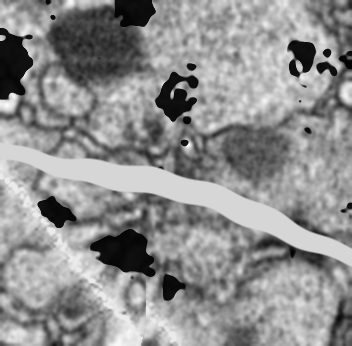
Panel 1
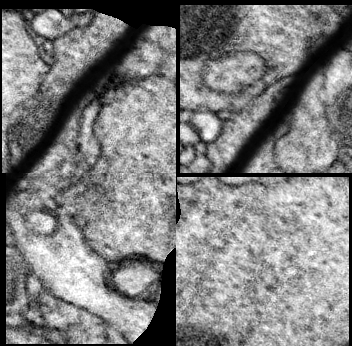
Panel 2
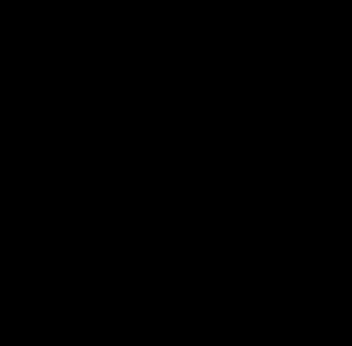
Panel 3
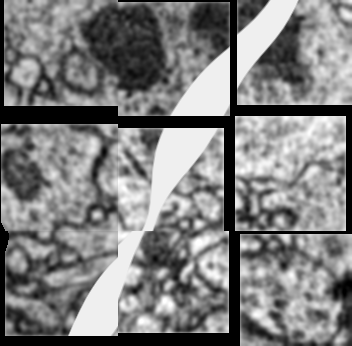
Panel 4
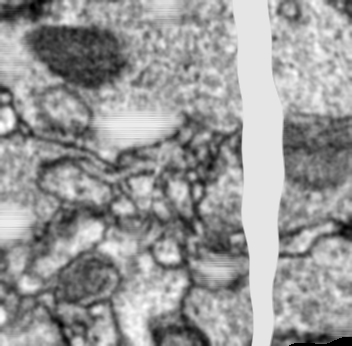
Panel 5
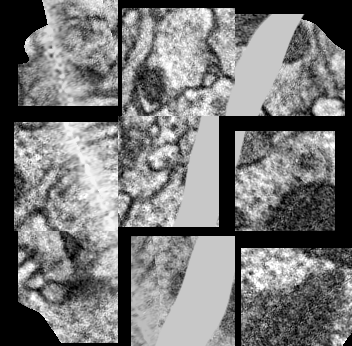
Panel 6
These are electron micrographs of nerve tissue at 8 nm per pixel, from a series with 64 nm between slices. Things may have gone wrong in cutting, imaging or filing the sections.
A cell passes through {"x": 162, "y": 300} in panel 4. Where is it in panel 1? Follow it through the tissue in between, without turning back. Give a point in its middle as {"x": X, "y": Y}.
{"x": 93, "y": 337}

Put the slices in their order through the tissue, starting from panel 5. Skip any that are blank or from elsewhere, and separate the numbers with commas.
5, 2, 1, 4, 6

